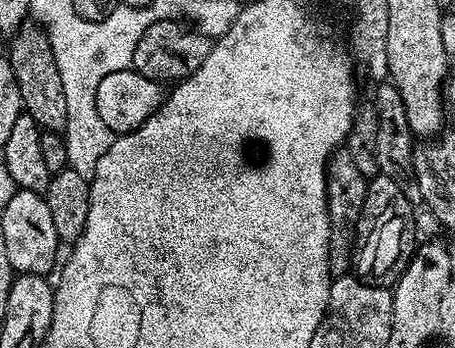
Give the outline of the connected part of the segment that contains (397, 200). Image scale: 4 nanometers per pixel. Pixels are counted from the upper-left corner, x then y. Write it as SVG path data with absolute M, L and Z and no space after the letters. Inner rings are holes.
M377 176L367 183L367 194L355 232L354 276L370 285L394 286L407 264L415 256L415 213L413 203L403 193L403 186L391 177Z

